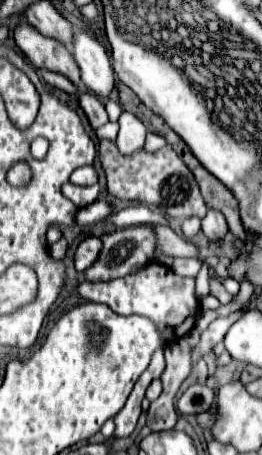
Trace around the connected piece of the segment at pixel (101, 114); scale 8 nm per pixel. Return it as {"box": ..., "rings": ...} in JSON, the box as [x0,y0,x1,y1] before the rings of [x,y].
{"box":[78,91,108,129],"rings":[[[82,91],[80,97],[78,97],[78,101],[80,101],[80,107],[84,109],[84,113],[86,113],[92,129],[98,129],[100,125],[104,125],[108,121],[106,109],[104,109],[104,103],[102,103],[100,97],[96,97],[90,91]]]}

